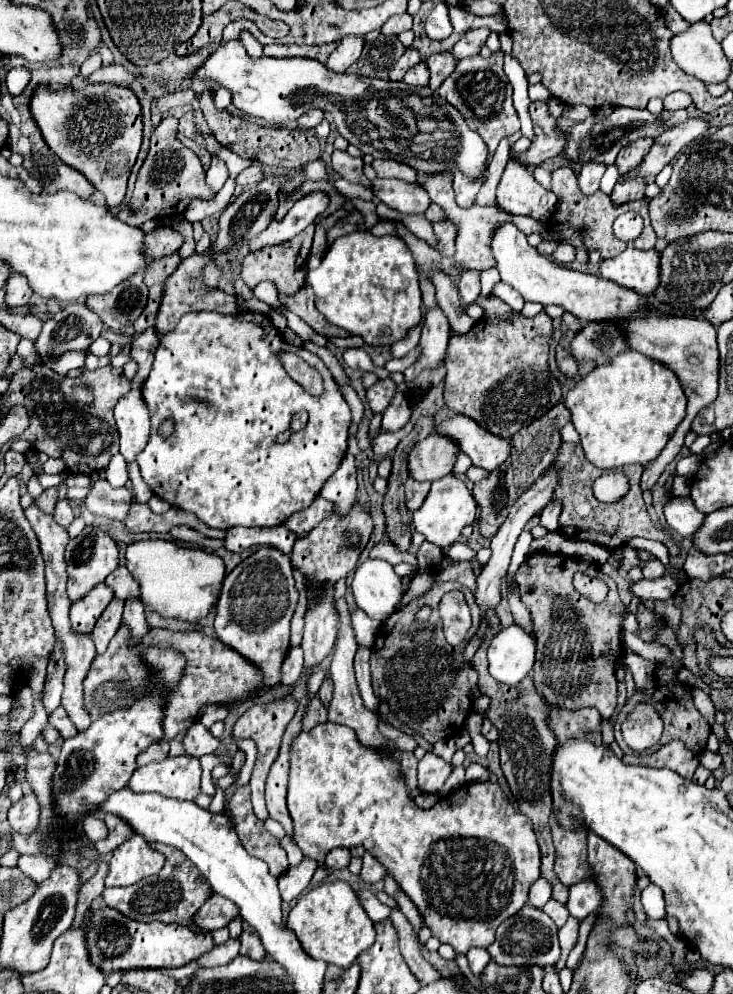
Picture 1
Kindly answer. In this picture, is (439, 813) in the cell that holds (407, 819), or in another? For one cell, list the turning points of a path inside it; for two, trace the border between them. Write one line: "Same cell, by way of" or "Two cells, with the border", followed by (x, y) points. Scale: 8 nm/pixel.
Same cell, by way of (423, 826)

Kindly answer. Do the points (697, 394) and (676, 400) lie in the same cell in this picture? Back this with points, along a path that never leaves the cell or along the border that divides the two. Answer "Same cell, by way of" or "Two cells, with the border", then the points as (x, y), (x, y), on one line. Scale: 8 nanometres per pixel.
Two cells, with the border (662, 364), (668, 366), (680, 378), (688, 399), (685, 420), (682, 420), (682, 423), (677, 427), (677, 432), (671, 437), (671, 440)

